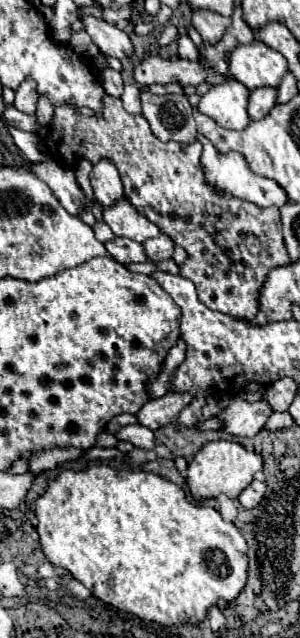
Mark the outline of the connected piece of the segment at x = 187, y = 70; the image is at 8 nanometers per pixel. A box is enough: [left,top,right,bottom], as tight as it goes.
[132,54,226,86]

